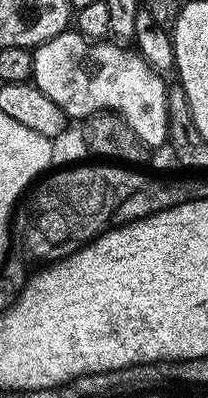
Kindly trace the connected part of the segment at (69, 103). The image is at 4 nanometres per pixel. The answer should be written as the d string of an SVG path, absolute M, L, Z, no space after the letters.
M69 31L62 32L33 49L32 82L43 94L52 98L67 117L94 116L109 110L118 113L127 124L137 126L150 116L148 109L154 101L168 100L168 92L162 85L163 77L153 71L137 51L125 52L114 44L98 42L90 52L90 60L94 64L70 64L70 35Z

